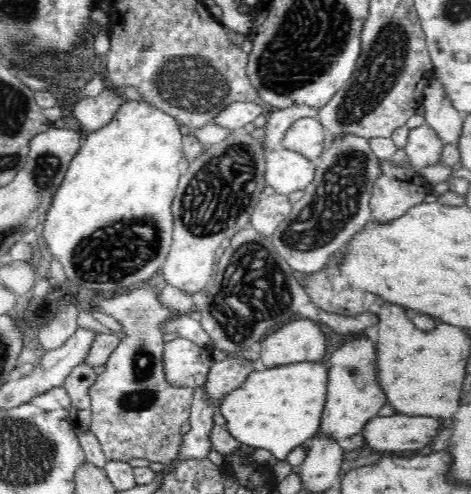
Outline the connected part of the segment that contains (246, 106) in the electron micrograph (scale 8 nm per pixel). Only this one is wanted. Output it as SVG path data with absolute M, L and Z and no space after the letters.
M254 101L251 102L232 102L230 106L222 108L222 112L212 118L212 122L221 127L230 129L231 132L242 129L246 124L254 122L260 116L267 116L268 108L265 105L259 105Z

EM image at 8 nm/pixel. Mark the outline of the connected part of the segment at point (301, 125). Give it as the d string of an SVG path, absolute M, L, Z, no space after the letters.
M317 116L302 117L295 119L286 130L281 144L290 150L296 150L298 154L317 162L322 151L325 149L327 139L325 138L323 124Z

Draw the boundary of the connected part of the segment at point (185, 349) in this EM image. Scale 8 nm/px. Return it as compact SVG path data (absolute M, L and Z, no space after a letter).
M182 336L166 343L163 362L168 381L190 389L202 386L215 362L211 353L209 347L200 347Z

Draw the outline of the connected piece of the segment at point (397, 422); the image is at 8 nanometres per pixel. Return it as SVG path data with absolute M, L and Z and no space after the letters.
M410 414L372 415L362 429L374 452L401 450L404 453L405 450L422 450L422 446L434 443L440 422L436 418Z

